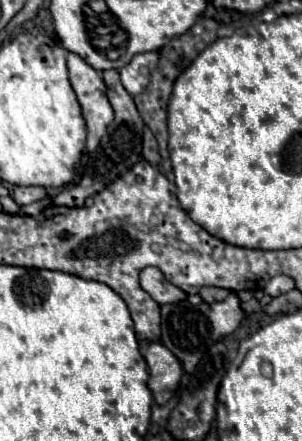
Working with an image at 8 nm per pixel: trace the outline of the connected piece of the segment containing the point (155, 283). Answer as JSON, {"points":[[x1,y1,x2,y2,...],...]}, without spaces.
{"points":[[154,266,150,268,144,268,140,272,140,284,142,288,158,302,158,304,174,304,174,302,180,302,180,300,186,300,186,294,176,288,174,284,170,284,162,272]]}

